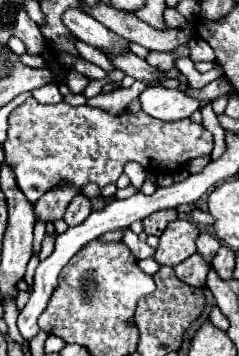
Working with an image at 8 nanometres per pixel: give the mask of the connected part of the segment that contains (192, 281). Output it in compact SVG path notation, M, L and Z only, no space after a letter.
M195 252L193 256L189 256L187 260L183 260L175 272L177 272L177 278L183 280L185 284L193 286L193 288L203 288L205 286L205 278L207 278L207 272L211 270L211 264L199 256L199 252Z

